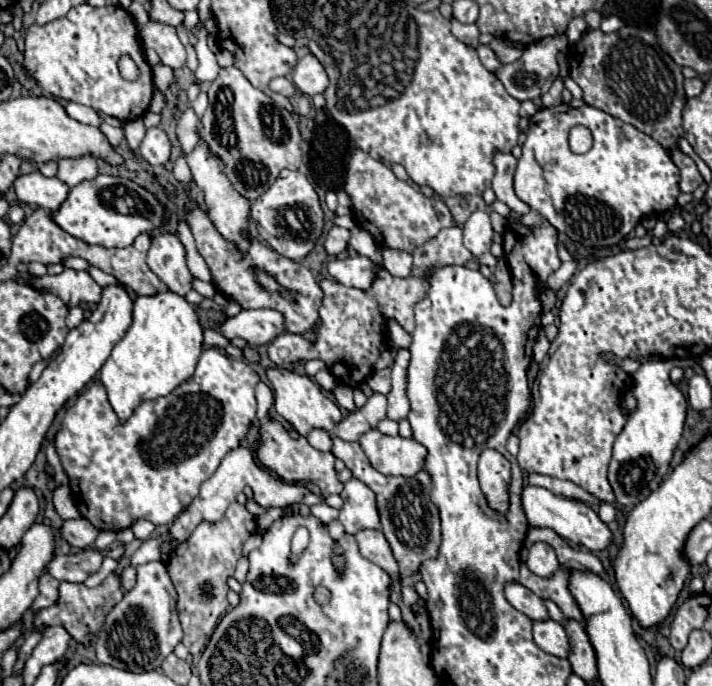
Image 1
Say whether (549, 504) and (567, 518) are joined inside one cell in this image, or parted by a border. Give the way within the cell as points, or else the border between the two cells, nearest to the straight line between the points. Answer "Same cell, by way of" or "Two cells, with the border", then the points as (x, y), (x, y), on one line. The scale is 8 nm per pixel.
Same cell, by way of (567, 517)

